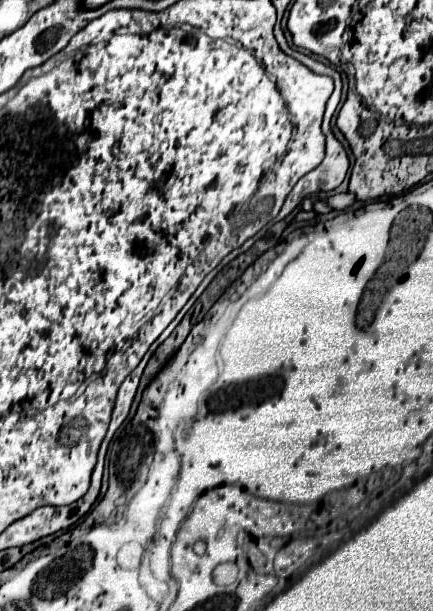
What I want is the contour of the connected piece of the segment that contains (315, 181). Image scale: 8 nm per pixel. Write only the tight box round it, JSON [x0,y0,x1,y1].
[275,22,349,218]

